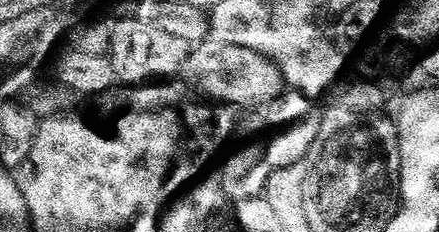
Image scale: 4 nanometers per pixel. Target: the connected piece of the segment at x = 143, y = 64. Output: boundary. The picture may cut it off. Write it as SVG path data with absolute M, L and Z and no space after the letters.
M119 16L118 22L110 25L110 52L112 71L119 82L126 85L141 85L155 79L170 79L181 70L184 59L190 54L191 46L184 39L178 38L156 27L151 27L139 17Z

